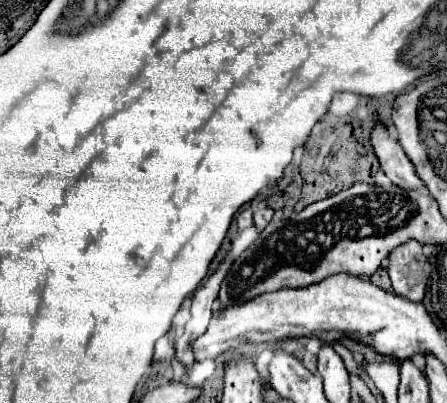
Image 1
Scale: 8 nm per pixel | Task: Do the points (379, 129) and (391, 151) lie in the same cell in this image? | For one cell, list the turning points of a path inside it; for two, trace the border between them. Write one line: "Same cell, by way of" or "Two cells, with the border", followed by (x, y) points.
Same cell, by way of (380, 141)

